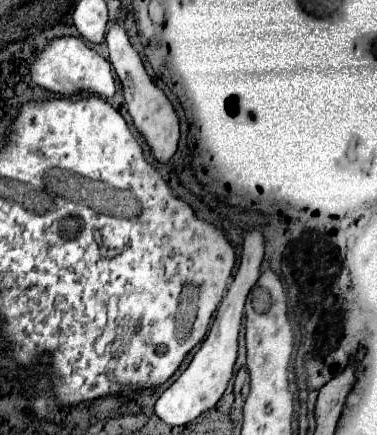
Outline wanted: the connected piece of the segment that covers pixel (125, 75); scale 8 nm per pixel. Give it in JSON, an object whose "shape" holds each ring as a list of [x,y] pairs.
{"shape":[[[112,22],[110,24],[110,30],[106,34],[106,44],[108,44],[108,60],[112,62],[120,82],[122,82],[122,88],[124,88],[124,100],[126,100],[126,106],[128,106],[128,112],[132,116],[132,122],[134,126],[142,132],[142,136],[146,138],[152,154],[162,160],[162,162],[168,162],[170,156],[176,152],[178,148],[178,138],[180,138],[180,128],[178,128],[178,116],[170,104],[170,100],[166,98],[166,94],[154,86],[154,82],[150,80],[148,72],[144,70],[144,64],[142,64],[142,58],[140,54],[134,50],[134,46],[130,44],[130,38],[128,38],[128,32],[126,28],[120,24],[120,22]]]}

